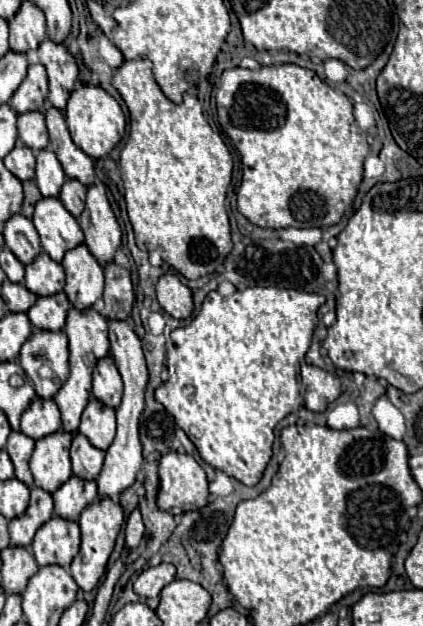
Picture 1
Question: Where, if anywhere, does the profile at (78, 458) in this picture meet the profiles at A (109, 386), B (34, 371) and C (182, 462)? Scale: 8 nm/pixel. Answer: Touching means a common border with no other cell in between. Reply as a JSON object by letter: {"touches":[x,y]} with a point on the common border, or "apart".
{"A":"apart","B":"apart","C":"apart"}

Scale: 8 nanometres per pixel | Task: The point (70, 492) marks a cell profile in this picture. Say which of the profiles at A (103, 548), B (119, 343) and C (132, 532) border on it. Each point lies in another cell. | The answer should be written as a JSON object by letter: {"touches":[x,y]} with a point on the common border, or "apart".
{"A":{"touches":[85,506]},"B":{"touches":[97,488]},"C":"apart"}

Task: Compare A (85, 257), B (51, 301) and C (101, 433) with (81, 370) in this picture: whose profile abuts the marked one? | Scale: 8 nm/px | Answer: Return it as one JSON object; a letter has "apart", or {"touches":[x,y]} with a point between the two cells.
{"A":{"touches":[82,309]},"B":{"touches":[65,316]},"C":{"touches":[82,411]}}

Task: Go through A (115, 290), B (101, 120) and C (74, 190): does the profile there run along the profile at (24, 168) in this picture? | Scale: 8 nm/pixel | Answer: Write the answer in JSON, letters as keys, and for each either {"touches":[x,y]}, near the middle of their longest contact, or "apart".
{"A":"apart","B":"apart","C":"apart"}

